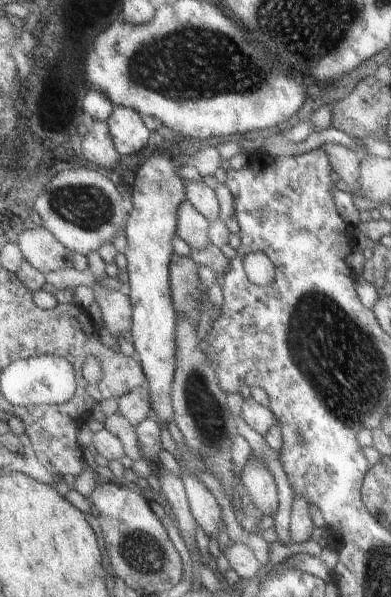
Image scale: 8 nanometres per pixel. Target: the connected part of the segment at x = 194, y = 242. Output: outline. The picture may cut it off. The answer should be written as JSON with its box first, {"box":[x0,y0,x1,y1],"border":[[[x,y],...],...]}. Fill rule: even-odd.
{"box":[178,199,212,250],"border":[[[188,199],[185,200],[178,214],[178,236],[192,250],[202,250],[212,243],[208,234],[209,228],[210,219],[199,213]]]}

